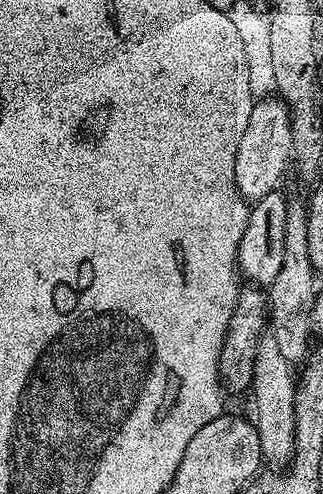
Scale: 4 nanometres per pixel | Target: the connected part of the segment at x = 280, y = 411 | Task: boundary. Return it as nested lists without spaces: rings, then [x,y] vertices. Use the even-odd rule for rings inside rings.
[[[263,337],[256,353],[256,369],[252,384],[252,396],[254,395],[252,422],[259,433],[263,460],[267,464],[272,463],[276,469],[285,468],[294,454],[295,386],[295,368],[284,359],[280,353],[280,346],[273,337]]]

